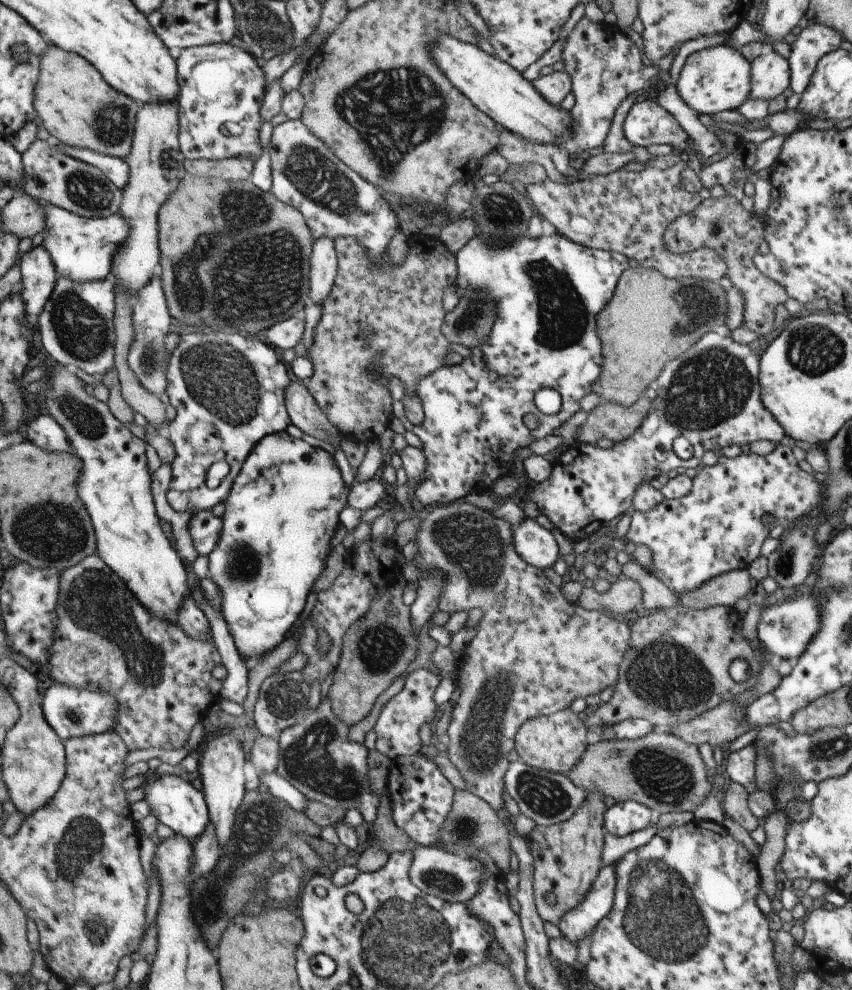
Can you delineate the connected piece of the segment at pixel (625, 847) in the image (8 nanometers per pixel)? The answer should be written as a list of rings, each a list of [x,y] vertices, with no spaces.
[[[652,824],[647,829],[633,832],[623,837],[616,835],[608,836],[604,843],[601,866],[616,863],[617,860],[627,852],[651,841],[657,832],[655,824]]]

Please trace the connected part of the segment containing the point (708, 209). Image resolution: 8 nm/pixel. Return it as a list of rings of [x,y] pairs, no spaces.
[[[730,194],[723,197],[703,200],[694,210],[673,220],[663,232],[664,246],[671,252],[686,251],[701,247],[712,247],[724,258],[727,272],[724,277],[732,282],[744,299],[743,325],[759,335],[767,335],[774,330],[774,314],[778,305],[787,300],[787,294],[773,281],[768,281],[754,266],[752,260],[764,245],[765,226],[754,212],[748,212],[740,201]]]

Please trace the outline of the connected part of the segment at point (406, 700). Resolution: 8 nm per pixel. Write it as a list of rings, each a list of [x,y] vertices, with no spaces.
[[[426,669],[412,672],[404,680],[404,686],[380,712],[373,729],[377,734],[376,750],[389,756],[392,760],[398,757],[411,757],[419,752],[422,742],[418,731],[422,724],[429,724],[436,716],[436,703],[434,702],[434,691],[438,686],[442,675],[433,674]]]

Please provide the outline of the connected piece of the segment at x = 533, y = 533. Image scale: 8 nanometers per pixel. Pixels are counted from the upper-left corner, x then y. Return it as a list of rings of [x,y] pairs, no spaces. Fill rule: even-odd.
[[[525,516],[523,524],[513,528],[516,552],[535,567],[552,568],[558,560],[558,543],[552,531],[544,529],[534,519]]]

